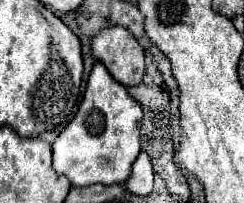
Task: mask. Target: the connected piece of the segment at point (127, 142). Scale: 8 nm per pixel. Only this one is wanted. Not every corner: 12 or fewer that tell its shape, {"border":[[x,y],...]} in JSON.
{"border":[[96,62],[52,144],[72,186],[124,184],[140,104]]}

